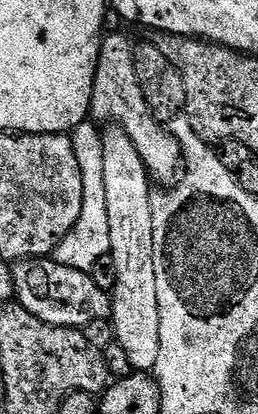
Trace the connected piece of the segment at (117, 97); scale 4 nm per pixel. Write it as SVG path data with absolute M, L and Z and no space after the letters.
M111 33L100 42L91 116L97 122L119 125L122 131L126 131L134 147L138 147L138 155L142 155L142 163L148 169L149 178L153 182L161 181L161 186L171 186L182 173L180 145L171 132L157 121L146 103L146 95L142 95L138 71L134 71L134 41L124 33Z

